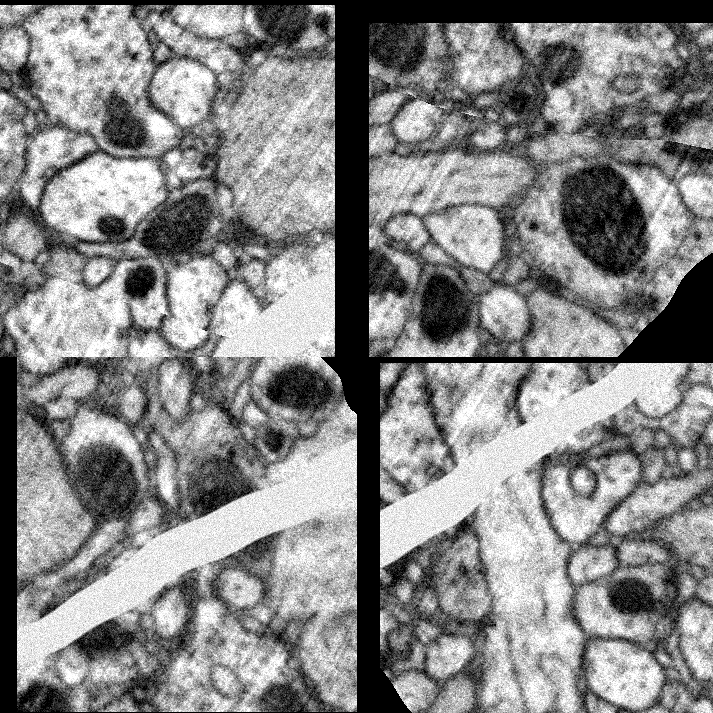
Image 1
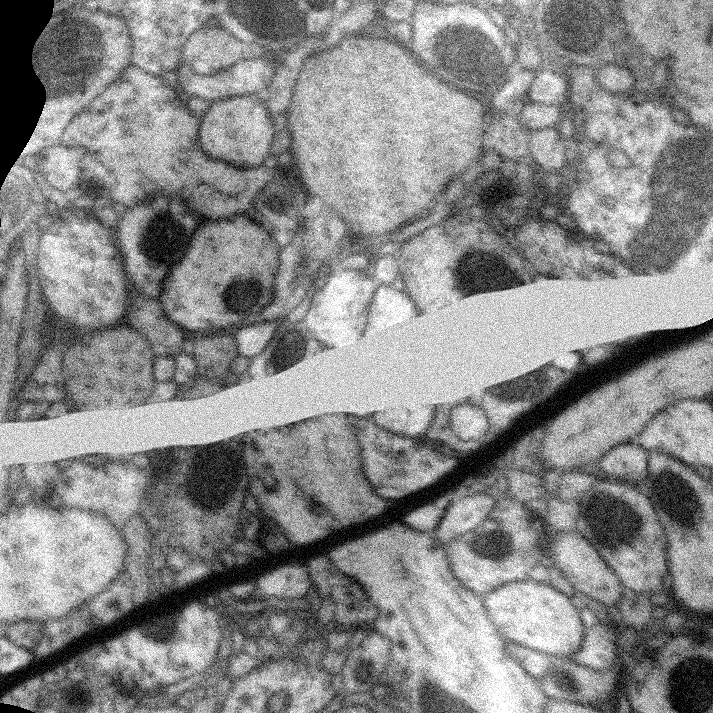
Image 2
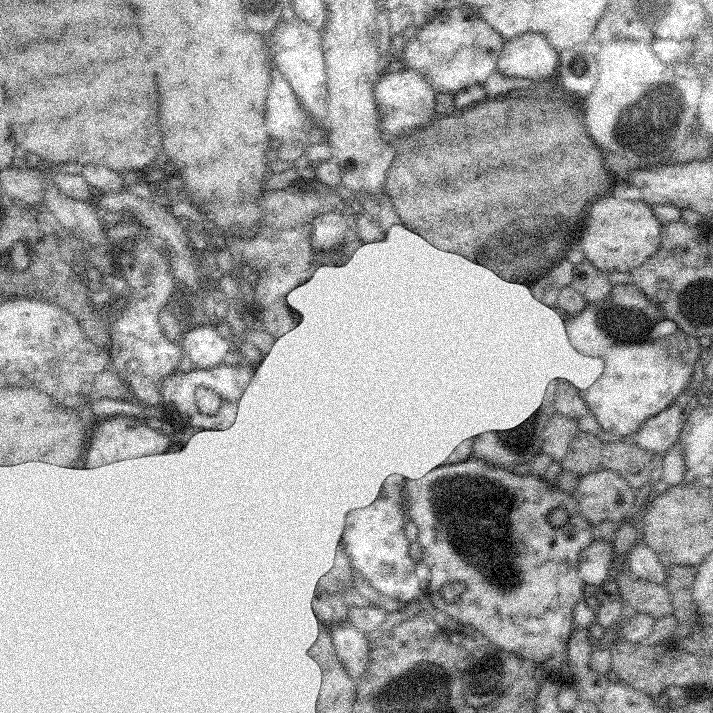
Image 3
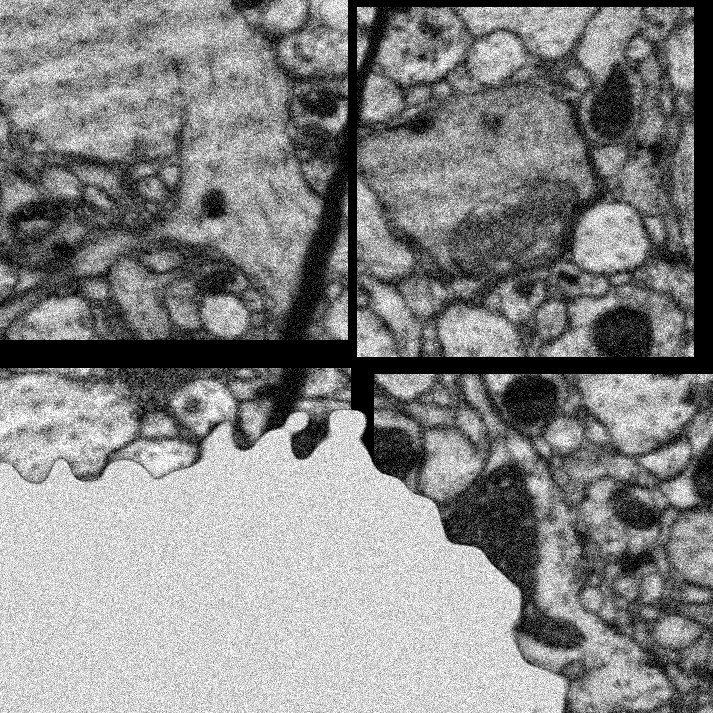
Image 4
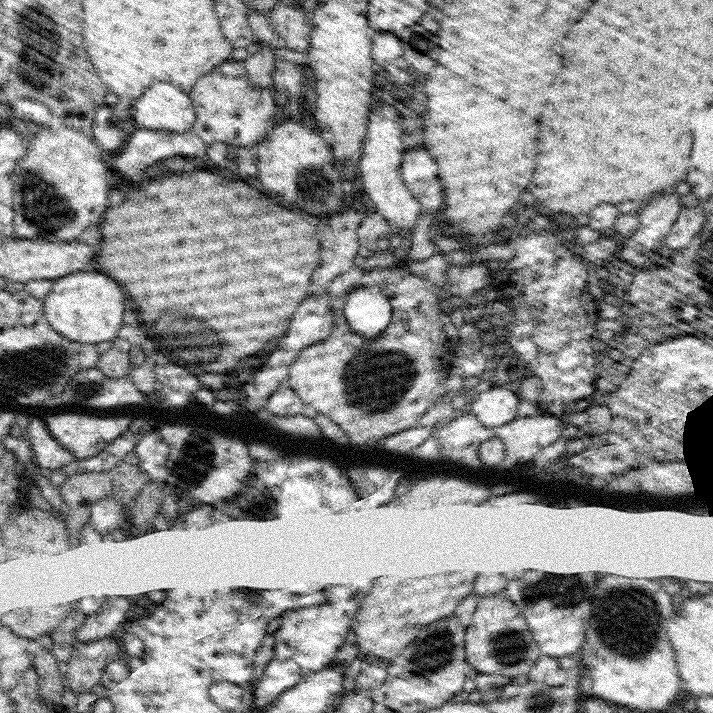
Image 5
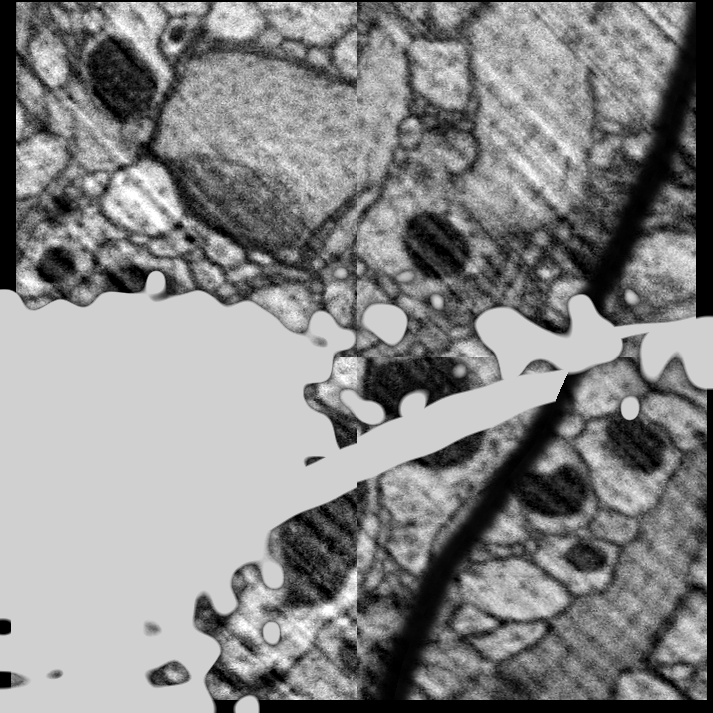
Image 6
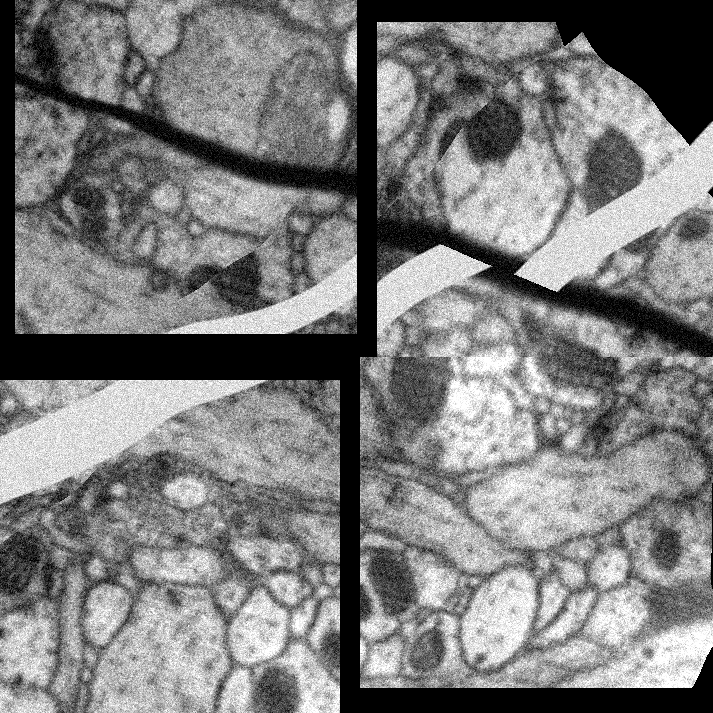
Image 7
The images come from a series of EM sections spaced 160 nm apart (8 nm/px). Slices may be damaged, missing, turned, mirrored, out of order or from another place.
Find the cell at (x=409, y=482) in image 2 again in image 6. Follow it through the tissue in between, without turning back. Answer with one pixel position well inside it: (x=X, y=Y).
(x=311, y=529)

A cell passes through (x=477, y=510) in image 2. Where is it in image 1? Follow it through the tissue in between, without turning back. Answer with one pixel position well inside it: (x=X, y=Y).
(x=586, y=564)

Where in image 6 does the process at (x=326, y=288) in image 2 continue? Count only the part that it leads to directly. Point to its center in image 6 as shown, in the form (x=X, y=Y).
(x=349, y=382)

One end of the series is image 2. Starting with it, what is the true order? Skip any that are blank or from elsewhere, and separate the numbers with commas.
2, 1, 5, 3, 6, 4, 7

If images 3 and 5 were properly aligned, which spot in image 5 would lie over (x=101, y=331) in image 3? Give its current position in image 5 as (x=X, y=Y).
(x=598, y=376)

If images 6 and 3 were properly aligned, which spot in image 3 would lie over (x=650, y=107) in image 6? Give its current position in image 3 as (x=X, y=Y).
(x=118, y=153)

